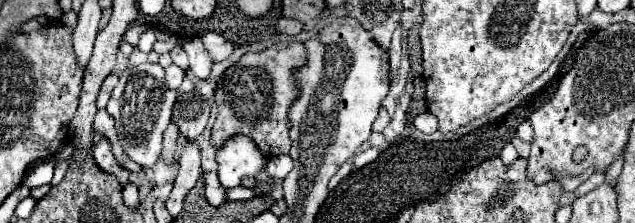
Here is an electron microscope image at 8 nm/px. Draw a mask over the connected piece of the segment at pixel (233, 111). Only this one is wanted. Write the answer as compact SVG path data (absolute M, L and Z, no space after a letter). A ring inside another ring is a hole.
M277 42L263 52L245 54L225 72L217 86L215 102L219 106L219 116L211 130L211 144L219 146L229 136L243 134L249 136L265 156L289 154L289 108L299 96L295 70L305 64L307 50L303 42Z

